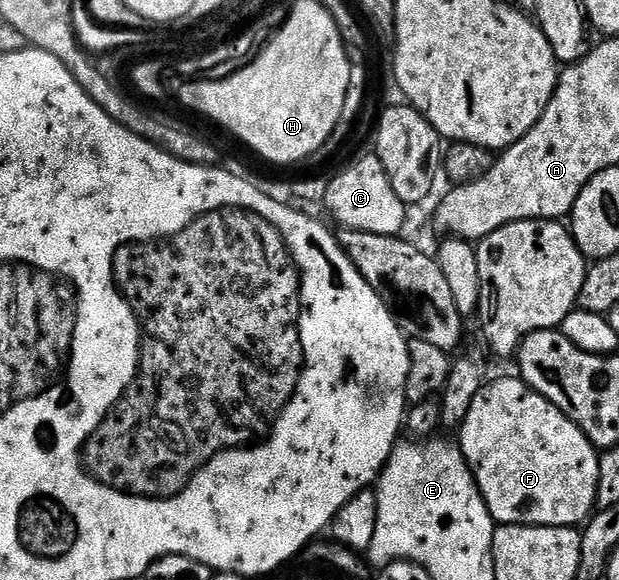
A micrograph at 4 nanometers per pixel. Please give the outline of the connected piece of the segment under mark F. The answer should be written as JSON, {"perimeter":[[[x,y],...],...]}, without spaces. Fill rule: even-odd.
{"perimeter":[[[515,377],[492,380],[473,399],[469,415],[457,430],[457,444],[475,475],[481,495],[499,525],[565,525],[579,527],[596,512],[600,454],[591,440],[549,399]]]}

